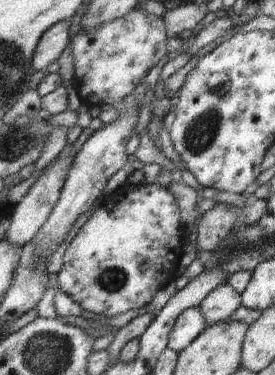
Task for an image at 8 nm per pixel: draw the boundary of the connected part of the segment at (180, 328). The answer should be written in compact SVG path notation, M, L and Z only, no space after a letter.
M198 307L187 308L178 315L168 333L166 346L174 352L180 352L198 336L206 322Z

